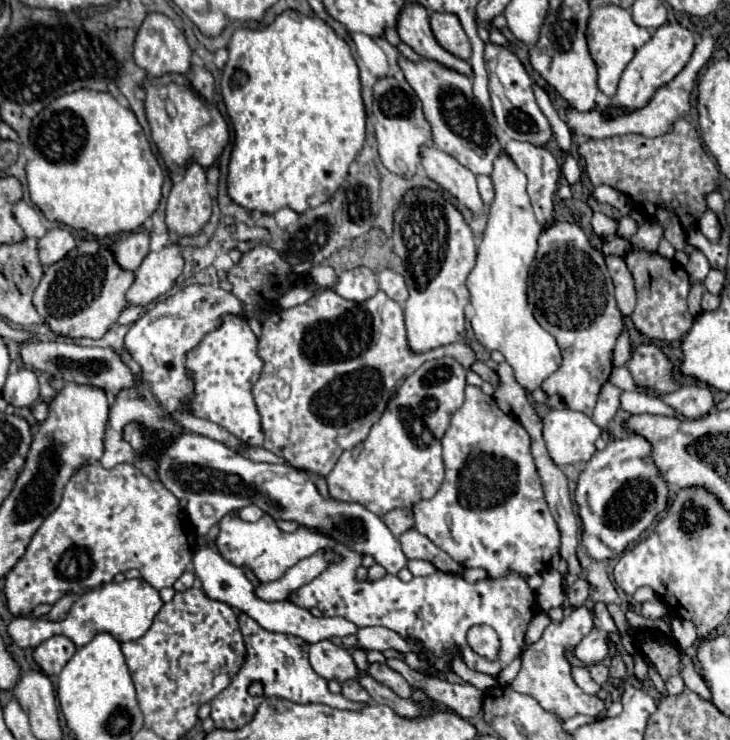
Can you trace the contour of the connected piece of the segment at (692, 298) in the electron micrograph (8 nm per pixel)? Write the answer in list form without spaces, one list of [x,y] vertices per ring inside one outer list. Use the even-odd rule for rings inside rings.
[[[694,284],[690,288],[690,296],[688,296],[688,308],[690,308],[690,314],[692,316],[698,316],[702,312],[700,308],[700,298],[702,298],[702,292],[704,292],[704,284]]]

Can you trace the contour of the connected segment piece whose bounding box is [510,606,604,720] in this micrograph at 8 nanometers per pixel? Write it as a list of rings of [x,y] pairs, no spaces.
[[[586,606],[574,608],[570,610],[564,620],[560,622],[552,622],[544,634],[540,636],[540,640],[536,640],[534,644],[530,644],[524,652],[522,652],[522,666],[518,676],[514,678],[514,682],[510,684],[510,688],[514,692],[520,694],[528,694],[534,700],[538,700],[538,704],[546,710],[552,712],[554,716],[558,716],[560,720],[568,720],[576,714],[586,714],[586,716],[598,716],[604,710],[604,702],[598,700],[596,696],[590,696],[586,692],[582,692],[576,682],[572,680],[572,664],[568,660],[568,654],[574,650],[574,646],[578,646],[578,642],[594,628],[592,622],[592,612]]]

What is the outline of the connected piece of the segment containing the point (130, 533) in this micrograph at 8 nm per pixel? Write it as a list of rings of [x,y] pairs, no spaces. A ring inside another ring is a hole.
[[[100,462],[96,464],[88,464],[88,466],[82,466],[76,470],[76,474],[70,478],[70,482],[66,484],[66,490],[64,490],[64,496],[62,496],[62,502],[60,506],[50,514],[46,516],[46,520],[42,522],[42,526],[36,530],[32,542],[28,544],[26,548],[26,554],[16,562],[16,566],[6,574],[6,586],[4,586],[4,594],[6,594],[6,604],[8,604],[8,610],[12,616],[28,616],[32,614],[32,610],[38,606],[38,604],[54,604],[56,600],[60,600],[64,594],[82,594],[86,590],[92,590],[92,588],[98,588],[102,584],[108,584],[112,582],[112,578],[118,574],[118,572],[126,572],[126,570],[140,570],[142,578],[154,586],[156,590],[164,588],[164,586],[172,586],[186,570],[188,562],[192,560],[192,550],[194,550],[194,538],[196,538],[196,532],[194,530],[186,530],[180,522],[180,502],[176,496],[172,496],[172,492],[168,492],[164,488],[162,482],[156,482],[156,480],[150,480],[146,478],[138,468],[134,468],[132,464],[118,464],[110,470],[106,470]]]

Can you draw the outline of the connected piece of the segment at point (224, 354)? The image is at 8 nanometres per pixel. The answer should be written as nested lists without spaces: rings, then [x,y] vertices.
[[[226,316],[222,318],[222,326],[206,334],[202,344],[188,354],[188,370],[194,372],[196,384],[190,412],[224,426],[248,446],[262,446],[264,442],[260,414],[252,398],[252,386],[262,372],[262,360],[256,354],[256,346],[258,340],[248,322],[238,316]]]

